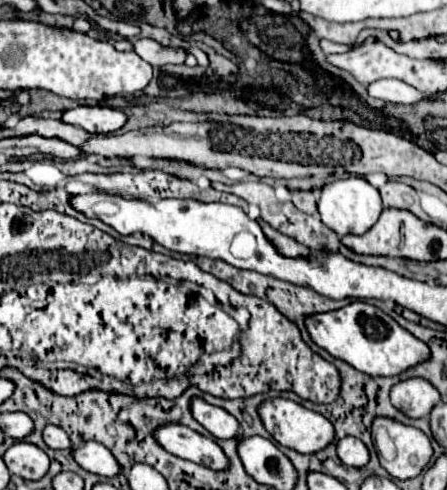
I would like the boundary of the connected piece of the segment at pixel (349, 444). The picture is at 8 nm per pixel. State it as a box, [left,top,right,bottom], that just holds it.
[337,436,369,468]

